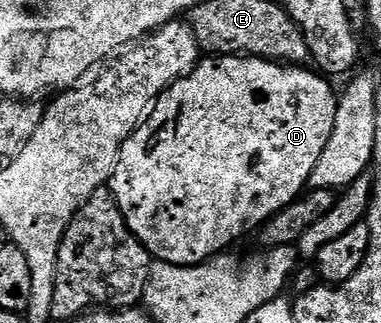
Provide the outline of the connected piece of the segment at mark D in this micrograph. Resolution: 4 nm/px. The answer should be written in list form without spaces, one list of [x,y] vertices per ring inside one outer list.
[[[243,54],[203,58],[189,75],[178,79],[170,86],[169,91],[165,91],[158,98],[156,109],[150,114],[148,121],[141,123],[127,137],[118,154],[118,164],[109,181],[108,189],[114,194],[114,200],[124,213],[128,229],[132,229],[135,237],[146,246],[157,262],[171,263],[177,267],[194,267],[198,263],[205,263],[215,255],[221,255],[227,249],[233,248],[230,246],[245,231],[250,231],[253,227],[254,230],[261,228],[267,219],[285,209],[307,190],[312,169],[316,169],[316,161],[320,161],[320,153],[324,153],[324,145],[328,145],[328,137],[332,137],[332,125],[336,125],[339,101],[336,91],[334,95],[333,89],[330,88],[331,80],[323,77],[317,70],[314,72],[309,71],[310,69],[306,65],[272,63],[269,59],[255,59]]]

